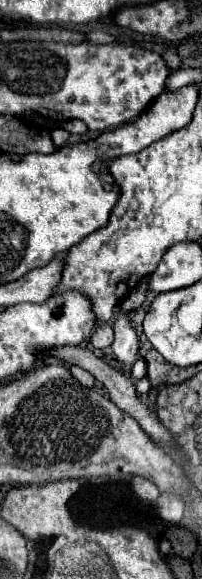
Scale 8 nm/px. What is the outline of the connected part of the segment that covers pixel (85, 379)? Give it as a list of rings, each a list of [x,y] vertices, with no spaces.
[[[72,365],[72,367],[70,367],[70,371],[72,371],[72,375],[74,375],[74,377],[84,385],[84,387],[92,387],[92,385],[94,385],[94,377],[92,377],[86,369]]]

